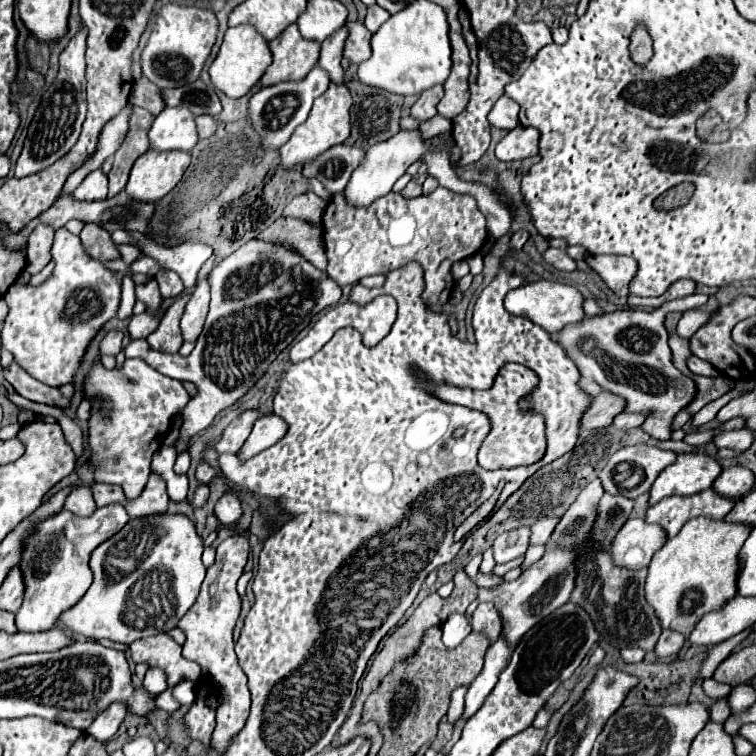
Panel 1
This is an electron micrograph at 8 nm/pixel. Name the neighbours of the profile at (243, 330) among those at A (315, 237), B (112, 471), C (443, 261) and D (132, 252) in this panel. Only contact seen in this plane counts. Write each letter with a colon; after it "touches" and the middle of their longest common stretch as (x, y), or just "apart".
A: touches (295, 253)
B: touches (154, 368)
C: touches (333, 279)
D: apart

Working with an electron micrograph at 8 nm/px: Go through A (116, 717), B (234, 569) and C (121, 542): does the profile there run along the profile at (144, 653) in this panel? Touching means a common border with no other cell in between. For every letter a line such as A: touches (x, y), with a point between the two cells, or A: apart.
A: apart
B: touches (191, 660)
C: touches (146, 637)

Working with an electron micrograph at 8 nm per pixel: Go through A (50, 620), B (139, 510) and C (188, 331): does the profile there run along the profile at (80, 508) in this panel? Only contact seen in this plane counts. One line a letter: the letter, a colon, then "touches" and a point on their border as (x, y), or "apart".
A: touches (78, 515)
B: apart
C: apart

